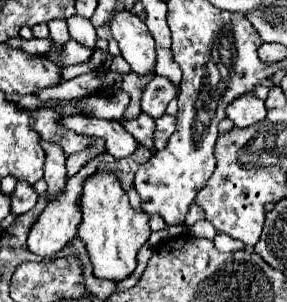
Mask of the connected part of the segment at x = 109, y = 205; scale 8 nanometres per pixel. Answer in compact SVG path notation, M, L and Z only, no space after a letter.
M95 172L85 180L79 210L83 216L83 224L79 224L79 238L87 244L95 276L125 280L135 270L137 252L151 234L147 226L149 214L131 208L127 192L123 190L115 172Z

